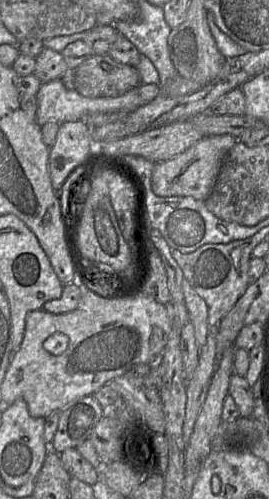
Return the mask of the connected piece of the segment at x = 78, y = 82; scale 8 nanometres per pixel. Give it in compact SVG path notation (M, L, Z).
M94 54L74 69L74 89L89 98L118 97L140 84L136 67L120 63L108 54Z

